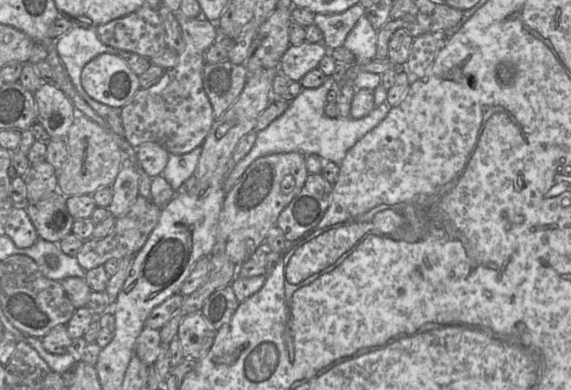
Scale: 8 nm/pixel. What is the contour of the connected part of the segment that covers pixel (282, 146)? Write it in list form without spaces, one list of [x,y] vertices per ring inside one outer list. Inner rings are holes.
[[[329,76],[318,88],[303,88],[289,103],[289,107],[282,115],[273,120],[265,129],[259,131],[249,153],[226,176],[223,182],[224,192],[227,193],[233,188],[245,170],[256,159],[269,154],[289,152],[298,152],[304,155],[313,154],[324,162],[331,161],[340,165],[356,142],[381,123],[392,108],[386,102],[375,107],[367,116],[360,119],[350,116],[330,118],[325,114],[324,108],[327,93],[334,83],[336,82],[332,76]]]

